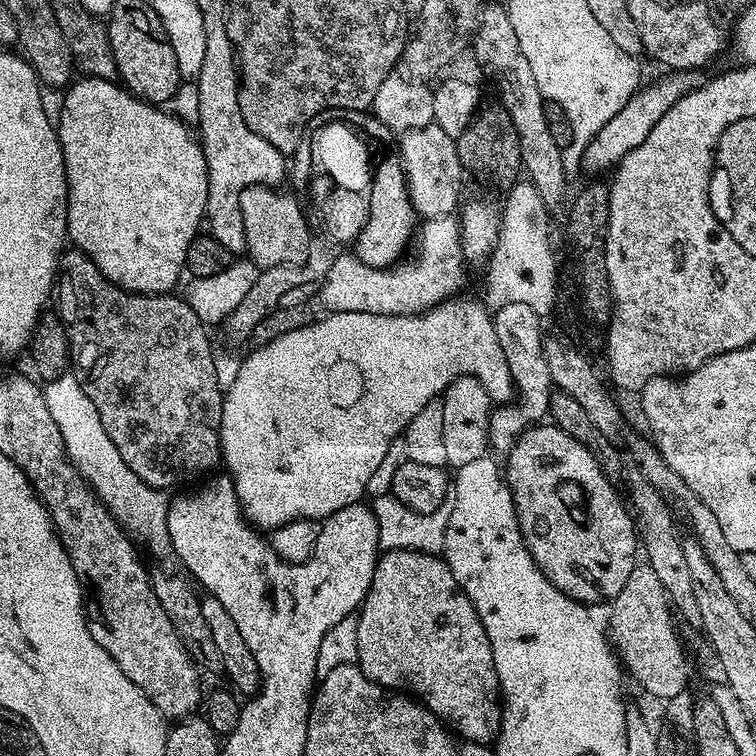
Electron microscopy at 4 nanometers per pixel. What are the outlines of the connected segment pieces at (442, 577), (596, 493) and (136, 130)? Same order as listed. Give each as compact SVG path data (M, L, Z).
M394 549L385 551L376 561L374 578L370 582L370 590L366 594L363 604L358 609L358 667L364 671L366 678L384 688L399 690L404 694L411 694L421 701L425 708L429 708L439 720L444 721L451 731L466 740L472 740L475 744L487 745L495 741L500 735L500 713L502 711L502 697L500 695L500 683L494 666L494 654L490 646L490 638L486 638L486 630L470 602L470 598L458 586L454 574L450 570L448 561L439 555L432 555L410 549Z
M540 422L516 439L506 460L506 479L516 507L516 521L524 545L528 547L538 570L542 570L542 574L555 588L585 606L593 606L599 600L615 600L622 586L626 586L626 578L634 574L638 563L638 537L632 512L623 499L620 501L612 485L615 483L597 462L593 452L582 440L575 440L557 428L555 423Z
M95 78L78 80L63 93L65 96L64 105L60 108L60 120L58 116L60 145L68 179L68 240L76 243L73 245L79 251L85 252L94 262L94 266L98 266L98 270L102 270L104 277L117 284L119 288L125 288L127 292L141 292L147 296L171 293L175 289L172 287L179 282L180 275L185 275L186 250L193 238L201 231L202 221L206 216L204 207L208 201L208 171L206 170L204 149L200 147L199 139L194 135L193 129L171 111L150 104L147 100L138 99L127 88L111 80Z

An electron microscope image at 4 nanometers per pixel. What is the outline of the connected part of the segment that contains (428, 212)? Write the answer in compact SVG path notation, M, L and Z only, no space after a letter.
M433 122L424 128L412 128L409 132L403 133L399 140L398 155L400 163L404 165L408 201L412 204L417 217L436 220L439 216L452 216L461 203L460 175L462 175L454 137L446 134L446 130L442 130Z

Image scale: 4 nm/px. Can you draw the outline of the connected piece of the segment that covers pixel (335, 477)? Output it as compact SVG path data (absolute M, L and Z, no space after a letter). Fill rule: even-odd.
M465 294L457 295L455 298L449 298L440 304L436 304L432 308L427 308L424 312L419 312L417 316L391 316L390 314L358 314L357 312L333 312L331 314L324 314L324 317L313 319L311 324L302 326L302 330L290 330L290 334L282 334L282 338L274 338L274 342L269 344L261 344L253 347L252 353L245 358L240 364L240 369L236 372L236 377L232 380L232 385L227 385L224 392L224 405L222 406L222 426L220 427L220 454L222 457L222 464L225 468L227 475L232 477L232 480L236 484L236 497L240 499L240 509L244 511L244 516L248 520L249 524L255 526L260 530L271 530L273 528L281 528L283 524L289 524L295 520L314 520L317 522L323 522L328 519L329 516L333 516L338 510L342 510L346 506L351 504L361 503L365 499L364 487L366 489L373 483L375 478L375 471L378 470L378 466L381 465L382 460L387 456L387 448L392 442L399 436L404 435L406 426L410 426L410 422L414 419L418 413L421 412L422 406L426 406L431 400L437 399L452 383L459 381L466 376L473 376L478 382L482 382L485 393L493 405L500 404L499 406L507 406L513 403L514 400L514 385L512 383L512 375L510 374L510 366L506 362L506 354L502 354L502 342L498 342L498 334L494 334L494 326L492 325L492 316L489 309L486 307L483 299L476 298L471 300L470 297L464 296Z

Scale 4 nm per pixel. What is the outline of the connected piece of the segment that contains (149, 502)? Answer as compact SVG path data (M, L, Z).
M65 374L56 380L47 381L46 395L50 414L54 414L54 422L61 424L64 429L64 445L68 448L68 459L73 466L91 484L93 492L109 508L121 528L133 537L145 536L154 551L167 553L170 548L169 501L161 489L151 488L134 474L134 470L130 470L130 466L126 466L122 454L118 454L118 446L114 446L114 442L110 442L110 434L102 430L102 418L98 418L94 402L86 398L83 383L77 377L75 380L72 374Z

